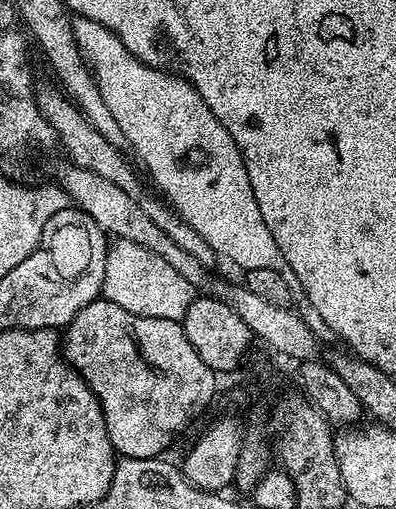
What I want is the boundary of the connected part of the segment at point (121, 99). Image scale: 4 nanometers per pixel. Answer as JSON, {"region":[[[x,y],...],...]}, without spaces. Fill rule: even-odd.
{"region":[[[75,19],[74,37],[78,39],[78,49],[94,73],[94,81],[98,83],[104,102],[108,102],[108,110],[112,110],[112,118],[120,122],[120,130],[124,130],[132,152],[138,155],[139,162],[150,175],[149,183],[159,188],[157,191],[164,197],[165,203],[184,222],[188,222],[188,226],[192,226],[192,230],[196,230],[196,234],[200,234],[200,238],[204,238],[204,242],[208,242],[219,257],[231,260],[239,270],[276,270],[284,274],[284,282],[288,282],[288,290],[292,290],[294,304],[306,325],[313,332],[325,333],[324,318],[320,318],[312,302],[308,302],[300,286],[300,278],[292,274],[288,262],[284,262],[284,254],[280,254],[280,246],[276,246],[276,238],[272,238],[268,226],[264,226],[264,214],[260,214],[260,206],[256,206],[256,194],[252,194],[252,182],[248,182],[248,170],[232,134],[220,126],[216,114],[208,110],[204,98],[200,98],[198,91],[173,71],[150,68],[140,62],[140,58],[131,54],[128,46],[124,46],[116,34],[100,26],[100,22]]]}

